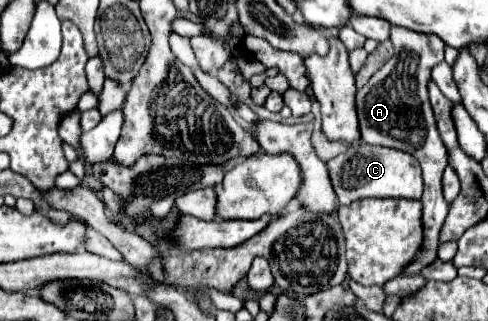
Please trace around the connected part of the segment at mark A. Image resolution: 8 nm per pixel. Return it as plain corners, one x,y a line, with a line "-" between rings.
391,26
389,40
393,42
395,54
357,92
357,112
359,112
359,124
361,124
361,138
365,144
403,150
411,154
423,170
423,184
425,184
425,192
421,196
423,244
417,256
413,258
413,262
403,268
403,274
415,276
415,274
421,274
421,270
437,258
439,232
449,212
449,204
445,202
443,190
441,190
441,176
443,176
443,170
447,168
447,152
445,152
445,146
441,144
441,136
437,132
433,108
429,104
429,94
427,94
429,72
435,64
443,60
445,42
439,36
413,32
409,28
397,28
397,26

